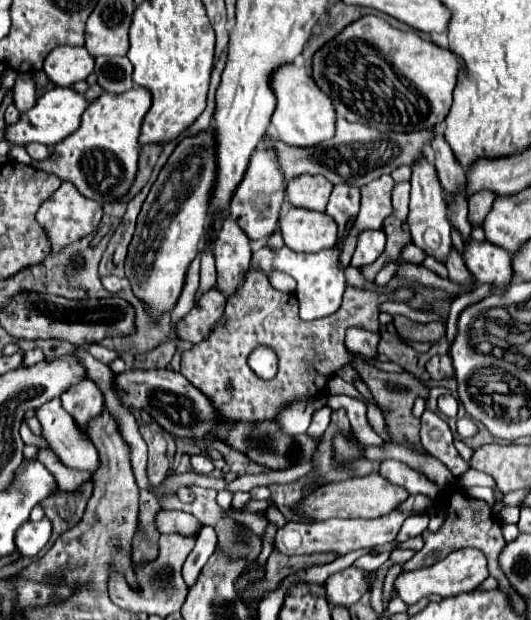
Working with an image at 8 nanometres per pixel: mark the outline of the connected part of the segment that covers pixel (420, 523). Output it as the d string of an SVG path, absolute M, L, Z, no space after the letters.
M428 514L408 516L408 518L404 520L400 532L398 532L398 540L404 542L404 540L408 540L408 538L412 538L412 536L422 534L422 530L428 526L428 522L430 522L430 516L428 516Z

